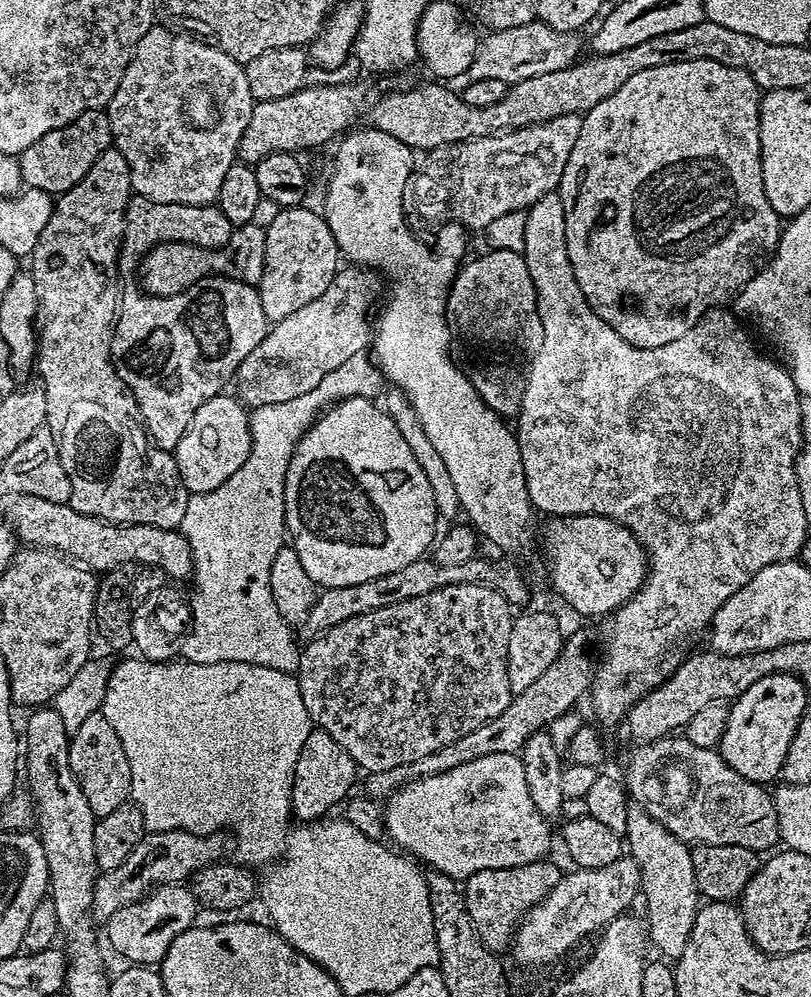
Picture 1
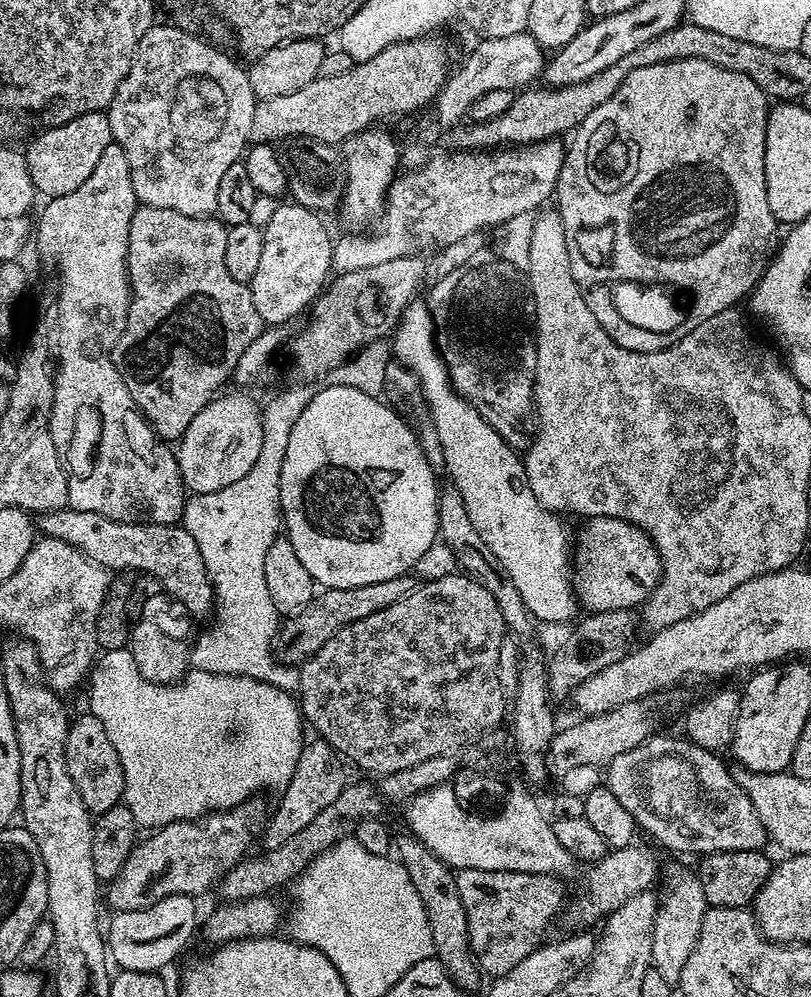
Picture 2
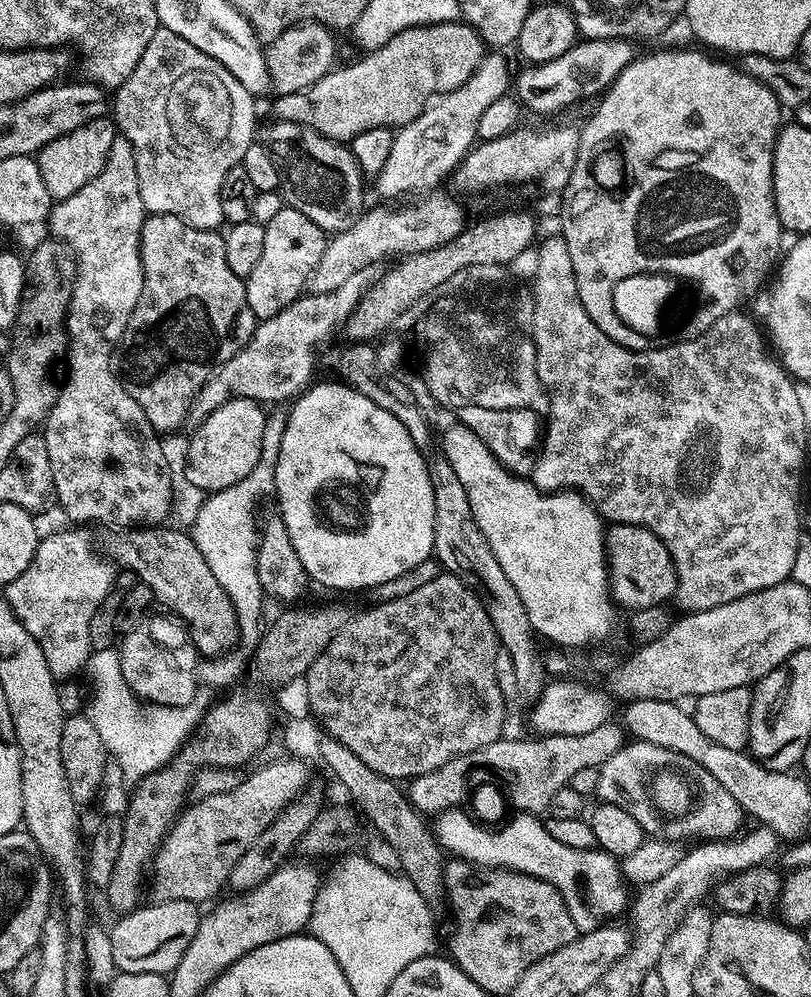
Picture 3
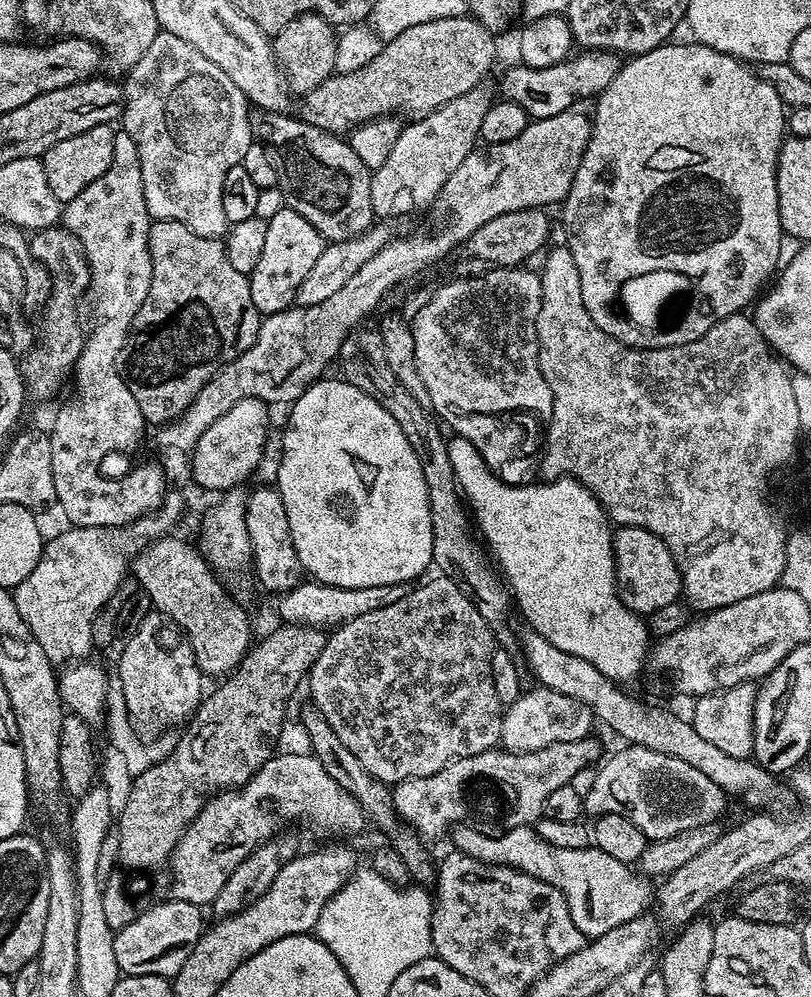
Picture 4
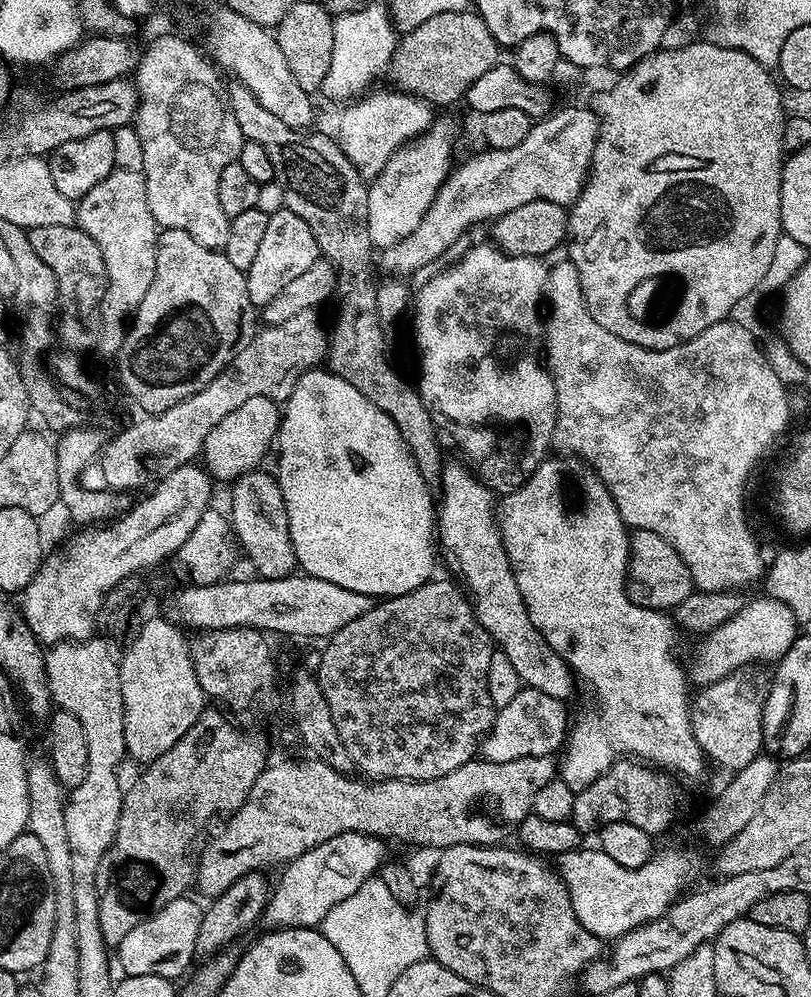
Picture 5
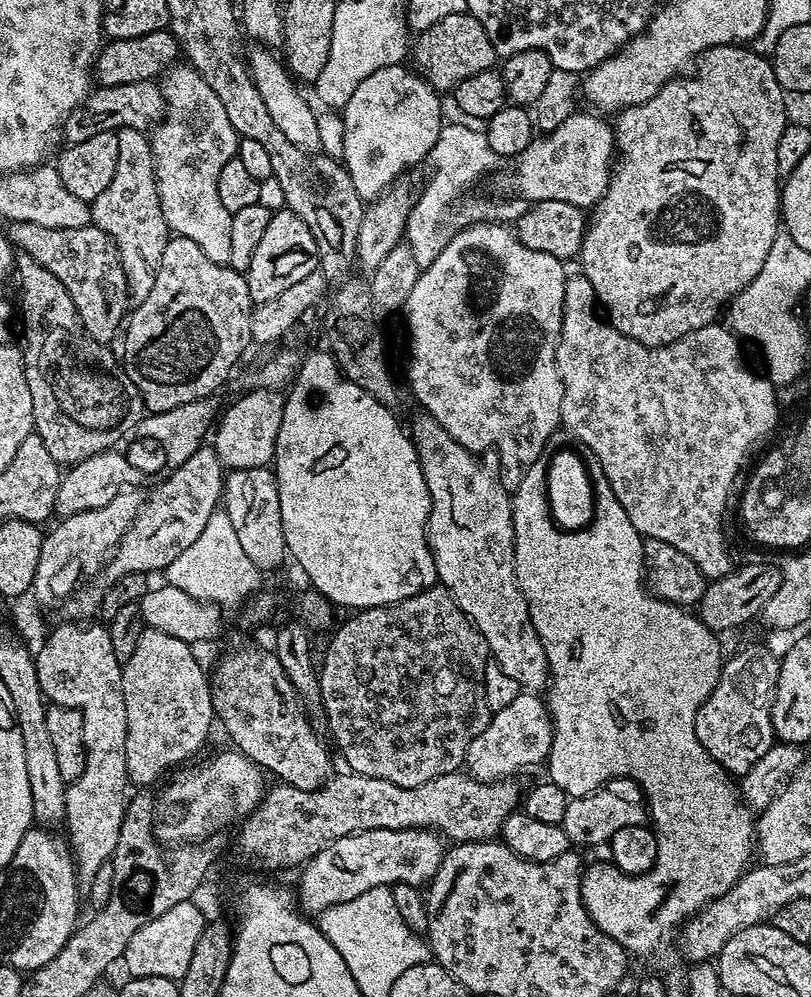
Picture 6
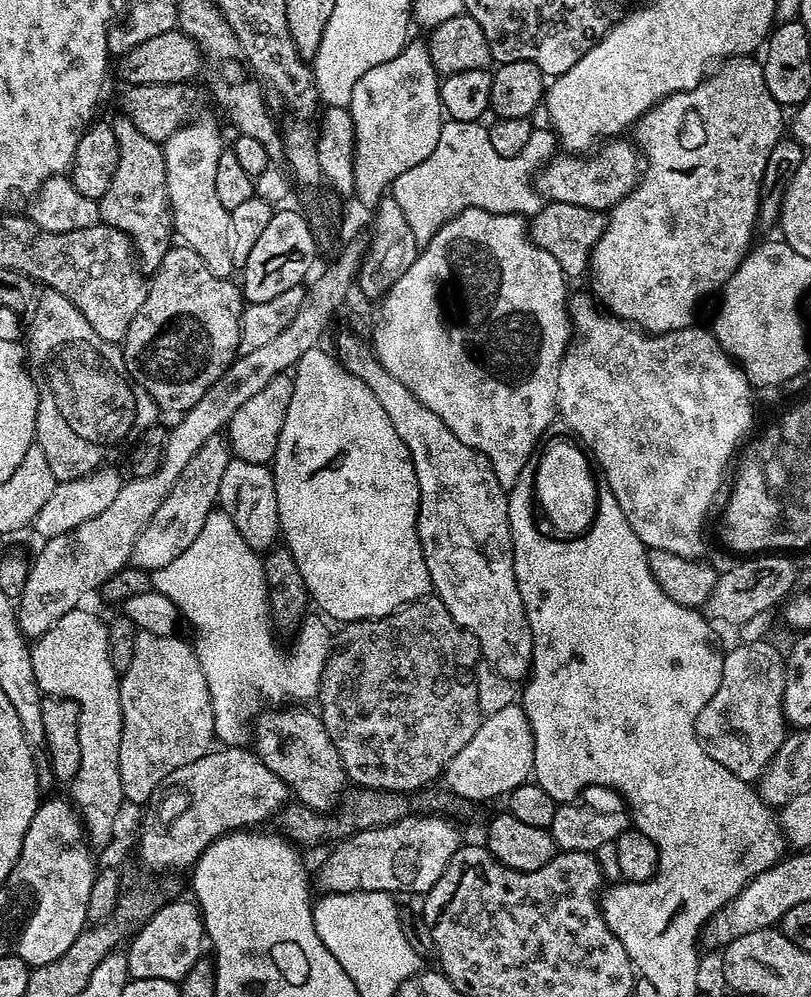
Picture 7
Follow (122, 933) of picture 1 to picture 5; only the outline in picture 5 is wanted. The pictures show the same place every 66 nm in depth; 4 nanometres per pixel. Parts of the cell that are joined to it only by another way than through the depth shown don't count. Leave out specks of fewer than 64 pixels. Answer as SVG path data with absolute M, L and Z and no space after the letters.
M181 898L162 906L158 914L146 918L118 945L120 968L124 976L161 976L175 981L193 967L198 942L198 926L202 926L202 908L189 898Z

